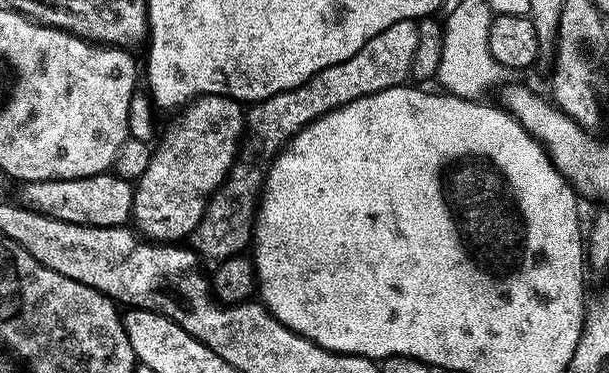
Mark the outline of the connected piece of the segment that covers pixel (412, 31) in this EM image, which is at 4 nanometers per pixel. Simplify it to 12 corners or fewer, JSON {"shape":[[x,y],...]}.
{"shape":[[417,22],[245,112],[244,142],[192,236],[210,265],[243,254],[270,160],[360,97],[403,86]]}

